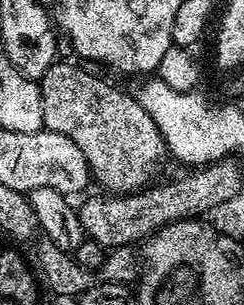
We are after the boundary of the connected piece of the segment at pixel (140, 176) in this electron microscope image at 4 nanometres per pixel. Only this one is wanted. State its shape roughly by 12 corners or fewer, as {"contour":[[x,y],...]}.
{"contour":[[69,62],[42,74],[44,127],[94,181],[146,187],[167,151],[136,97]]}

